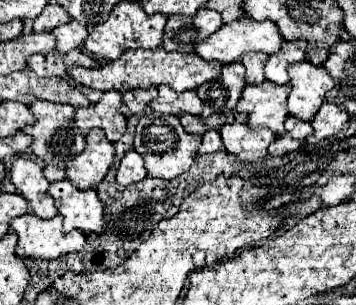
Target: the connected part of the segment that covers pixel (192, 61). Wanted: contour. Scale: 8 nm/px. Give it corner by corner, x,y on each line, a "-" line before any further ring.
162,47
156,49
128,49
122,53
120,59
116,61
106,61
102,67
96,69
84,69
84,67
72,67
70,77
76,79
80,85
86,85
90,89
100,89
100,91
128,91
128,89
138,89
138,87
148,87
148,85
170,85
174,91
182,93
188,89
196,89
202,83
216,79
220,75
222,63
216,61
204,61
196,53
172,53
164,51

